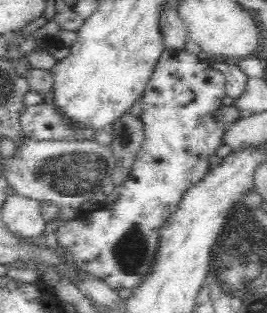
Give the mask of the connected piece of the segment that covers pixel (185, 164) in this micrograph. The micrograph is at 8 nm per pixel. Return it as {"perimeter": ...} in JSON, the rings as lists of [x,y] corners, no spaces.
{"perimeter":[[[166,48],[143,92],[140,119],[144,124],[145,140],[129,177],[108,194],[105,208],[61,221],[52,237],[71,250],[69,253],[73,253],[75,263],[82,272],[104,280],[117,291],[132,289],[146,275],[158,247],[161,225],[177,210],[188,188],[207,175],[211,168],[209,158],[223,144],[229,124],[217,119],[215,112],[223,107],[225,97],[226,81],[223,74],[215,71],[203,59],[199,60],[197,55]]]}

